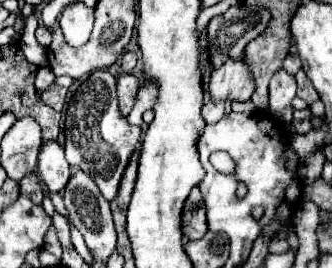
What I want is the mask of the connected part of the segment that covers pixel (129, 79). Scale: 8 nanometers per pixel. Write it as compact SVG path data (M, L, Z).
M121 74L117 78L117 96L119 96L119 112L127 116L133 108L133 98L137 96L139 80L133 74Z

